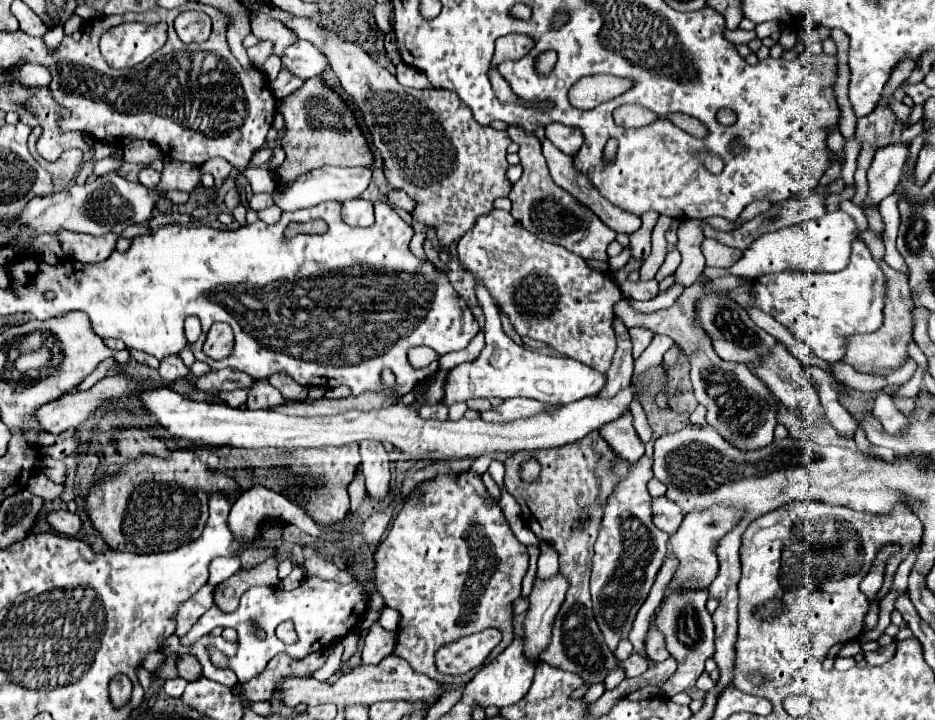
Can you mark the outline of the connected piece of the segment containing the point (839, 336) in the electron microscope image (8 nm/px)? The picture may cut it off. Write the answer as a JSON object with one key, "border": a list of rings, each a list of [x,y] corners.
{"border":[[[858,238],[852,244],[850,264],[836,274],[810,272],[776,272],[754,280],[750,286],[730,290],[730,298],[744,308],[756,306],[766,310],[796,338],[808,342],[814,354],[826,362],[838,362],[846,354],[846,338],[854,334],[876,332],[884,322],[886,276],[872,260],[868,246]]]}

